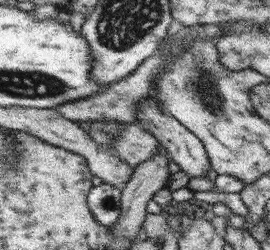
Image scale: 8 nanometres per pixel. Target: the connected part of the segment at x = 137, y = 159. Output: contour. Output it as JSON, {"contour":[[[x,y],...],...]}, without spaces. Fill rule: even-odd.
{"contour":[[[142,123],[123,124],[118,136],[112,138],[118,158],[129,163],[134,169],[150,161],[161,149],[158,139],[150,134]]]}

